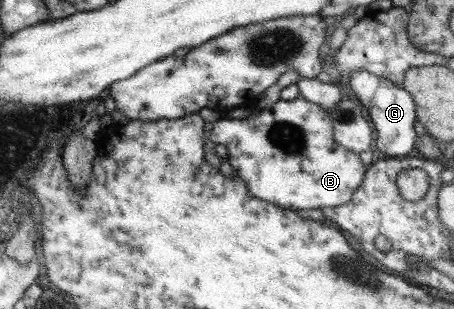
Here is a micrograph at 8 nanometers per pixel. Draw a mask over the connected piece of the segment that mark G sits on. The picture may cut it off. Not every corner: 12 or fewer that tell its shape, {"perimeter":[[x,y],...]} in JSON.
{"perimeter":[[354,71],[342,86],[370,112],[378,150],[408,156],[418,138],[412,96]]}

